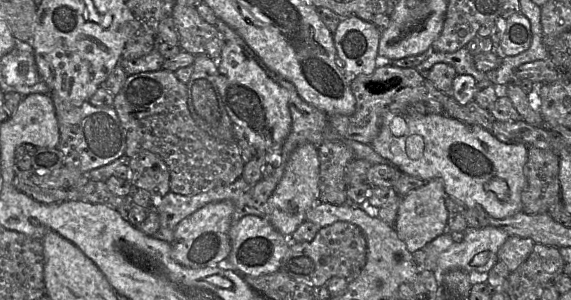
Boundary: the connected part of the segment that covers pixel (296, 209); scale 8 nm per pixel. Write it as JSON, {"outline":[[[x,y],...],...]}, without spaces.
{"outline":[[[305,143],[297,147],[284,164],[283,175],[270,195],[268,205],[268,221],[282,235],[289,238],[305,221],[307,211],[318,201],[319,193],[319,155],[317,147]]]}

